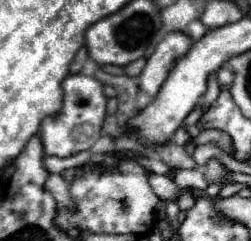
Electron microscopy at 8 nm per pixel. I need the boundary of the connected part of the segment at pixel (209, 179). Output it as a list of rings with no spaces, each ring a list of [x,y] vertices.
[[[208,159],[208,163],[202,167],[202,171],[204,171],[204,179],[206,179],[206,183],[222,183],[222,185],[230,185],[230,183],[234,183],[232,179],[230,179],[230,173],[232,171],[228,171],[218,159]]]

